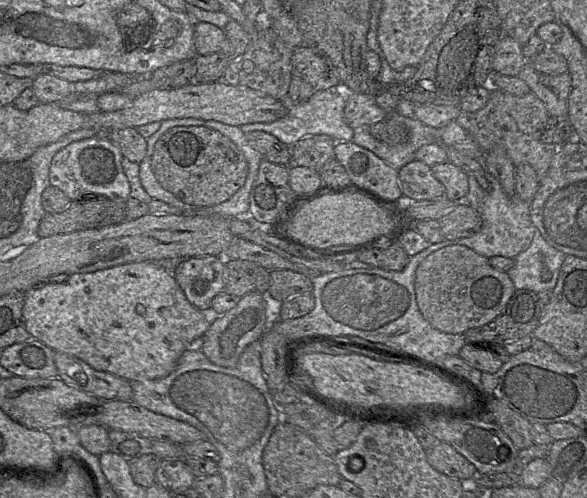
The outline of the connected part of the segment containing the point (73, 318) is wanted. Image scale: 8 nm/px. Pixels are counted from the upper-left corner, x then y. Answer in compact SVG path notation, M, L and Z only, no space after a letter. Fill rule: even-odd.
M132 262L96 272L77 273L61 278L60 281L55 283L41 283L24 293L22 316L26 330L34 339L42 342L54 352L66 353L81 359L97 371L108 372L127 381L136 379L157 380L169 375L176 368L180 356L201 341L211 324L210 316L194 307L187 300L173 273L165 270L156 262Z

